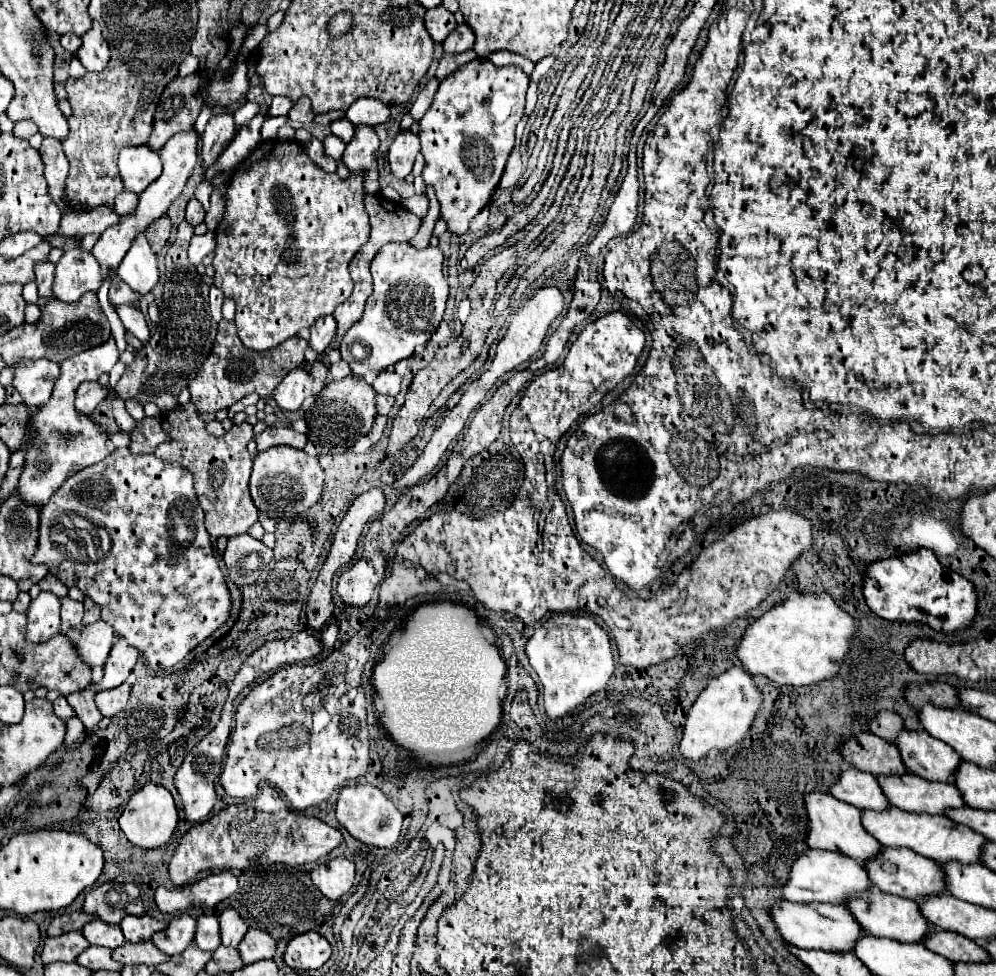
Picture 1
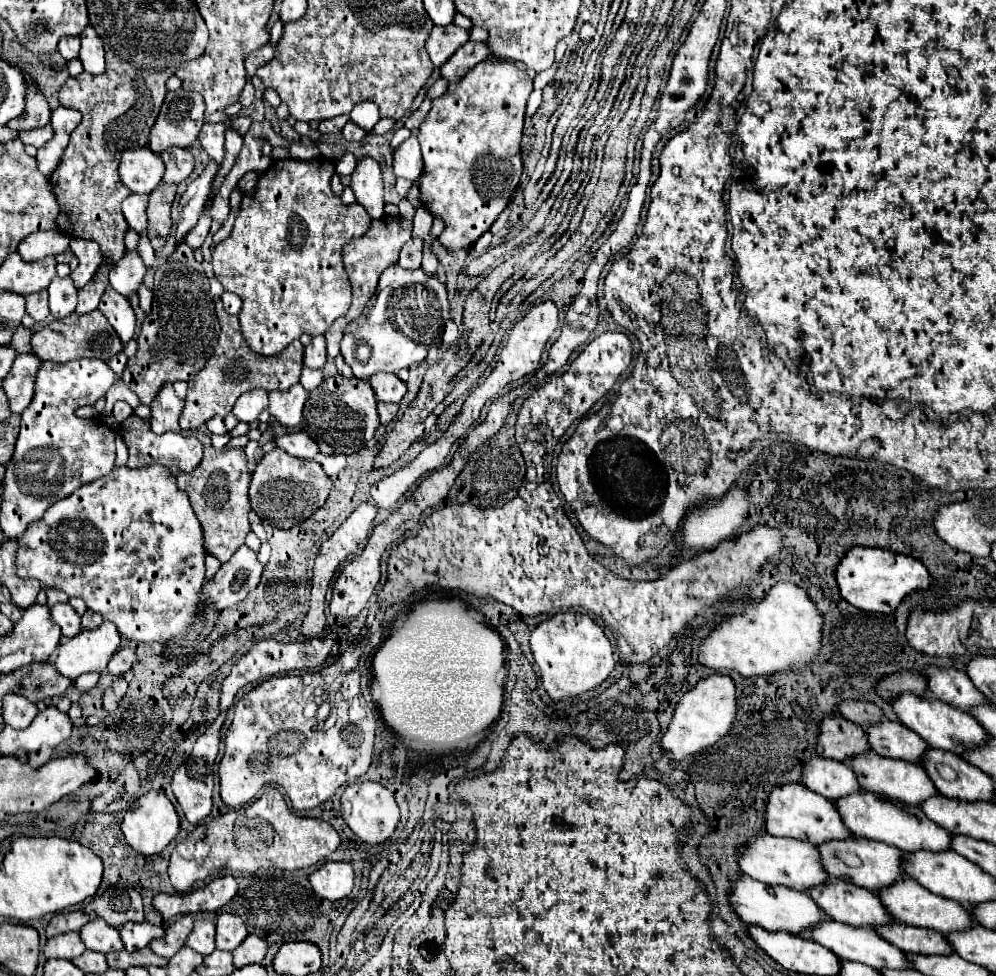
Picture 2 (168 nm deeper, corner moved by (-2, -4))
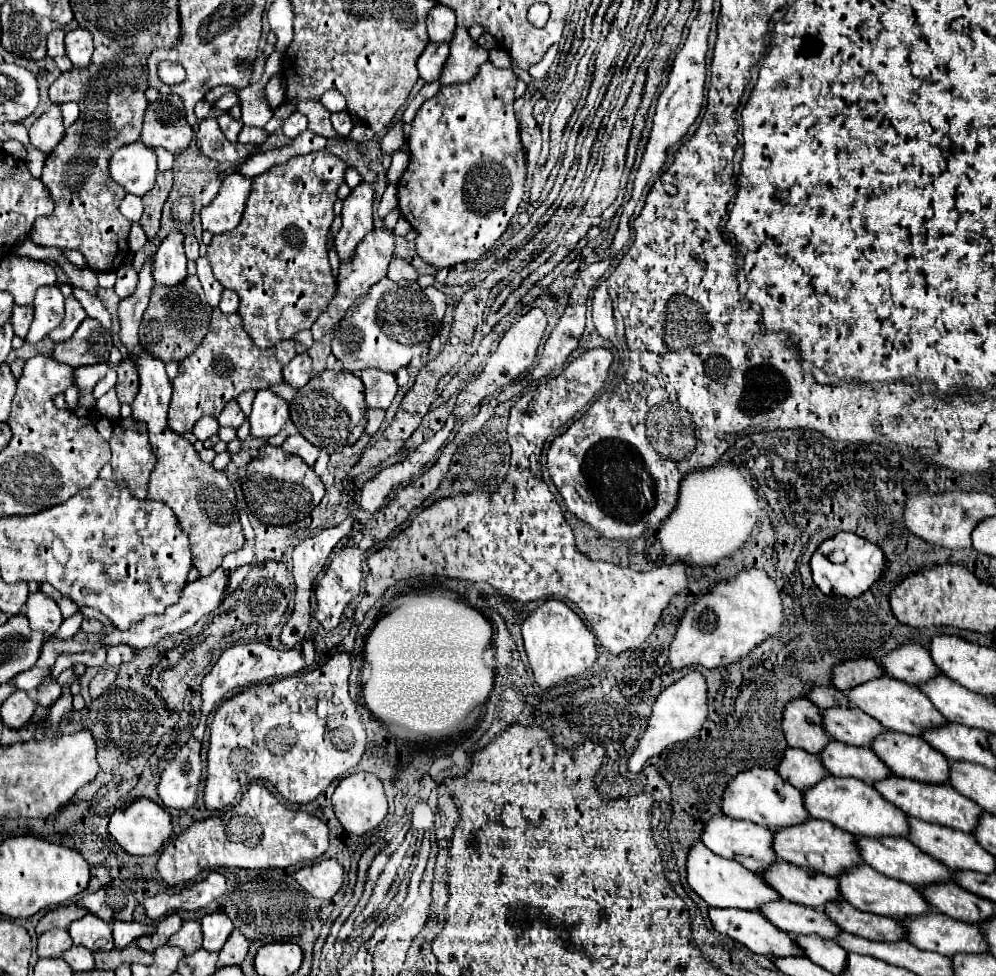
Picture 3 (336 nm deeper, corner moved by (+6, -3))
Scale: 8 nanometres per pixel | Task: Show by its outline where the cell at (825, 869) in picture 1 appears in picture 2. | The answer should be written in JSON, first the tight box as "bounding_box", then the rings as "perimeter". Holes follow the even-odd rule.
{"bounding_box":[738,836,834,892],"perimeter":[[[758,836],[750,844],[742,846],[738,854],[740,854],[738,862],[742,872],[768,886],[786,886],[790,890],[808,892],[818,884],[834,882],[834,876],[830,876],[822,866],[822,856],[818,848],[808,842],[794,842],[790,838],[774,838],[774,836]]]}

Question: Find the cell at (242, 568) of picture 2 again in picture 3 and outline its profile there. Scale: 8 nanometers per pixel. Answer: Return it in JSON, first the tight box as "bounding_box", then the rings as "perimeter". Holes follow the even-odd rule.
{"bounding_box":[100,567,228,649],"perimeter":[[[222,567],[216,569],[212,575],[208,577],[202,577],[202,579],[196,579],[194,583],[188,583],[178,599],[178,603],[170,605],[162,615],[148,615],[144,617],[144,621],[138,621],[138,623],[132,623],[126,631],[120,631],[120,629],[112,629],[110,633],[102,635],[100,643],[102,645],[118,645],[118,643],[126,643],[126,645],[132,645],[132,647],[138,647],[138,649],[144,649],[144,647],[154,647],[158,645],[160,639],[164,639],[166,635],[174,635],[174,633],[180,633],[184,629],[190,629],[194,627],[204,615],[212,613],[222,601],[224,601],[224,589],[228,585],[228,577],[224,575]]]}

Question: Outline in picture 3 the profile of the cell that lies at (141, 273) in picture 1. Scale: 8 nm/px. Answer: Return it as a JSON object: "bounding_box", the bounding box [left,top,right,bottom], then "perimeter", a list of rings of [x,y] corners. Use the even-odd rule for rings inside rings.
{"bounding_box":[120,195,142,221],"perimeter":[[[126,195],[124,201],[120,203],[120,211],[130,221],[140,221],[140,217],[142,217],[142,199],[136,197],[136,195]]]}

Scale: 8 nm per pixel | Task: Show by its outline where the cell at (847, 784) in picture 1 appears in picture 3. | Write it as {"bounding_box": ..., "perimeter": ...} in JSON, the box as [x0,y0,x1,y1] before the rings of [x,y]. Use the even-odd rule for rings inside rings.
{"bounding_box":[776,747,828,791],"perimeter":[[[792,747],[784,749],[784,755],[776,771],[784,781],[788,781],[800,791],[808,789],[808,785],[816,785],[828,775],[828,771],[820,765],[818,755],[812,755],[804,749],[792,749]]]}

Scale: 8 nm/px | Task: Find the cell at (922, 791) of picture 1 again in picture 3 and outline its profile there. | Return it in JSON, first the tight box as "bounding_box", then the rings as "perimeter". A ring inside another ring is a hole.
{"bounding_box":[820,741,892,783],"perimeter":[[[830,741],[820,751],[820,761],[828,773],[838,777],[854,777],[866,783],[890,777],[892,771],[872,753],[870,747],[852,747],[842,741]]]}

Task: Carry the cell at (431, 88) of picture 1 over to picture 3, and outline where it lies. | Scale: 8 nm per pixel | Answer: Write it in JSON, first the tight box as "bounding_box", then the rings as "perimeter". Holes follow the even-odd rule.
{"bounding_box":[380,121,406,155],"perimeter":[[[398,121],[398,123],[392,125],[392,129],[390,129],[390,131],[382,137],[382,141],[380,141],[382,155],[392,155],[392,153],[396,153],[404,143],[406,143],[406,135],[404,135],[404,131],[402,131],[402,121]]]}

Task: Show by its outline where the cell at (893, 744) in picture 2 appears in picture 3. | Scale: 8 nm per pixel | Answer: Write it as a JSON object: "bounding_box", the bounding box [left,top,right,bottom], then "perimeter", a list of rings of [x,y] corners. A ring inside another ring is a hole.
{"bounding_box":[820,707,886,747],"perimeter":[[[828,707],[820,711],[822,729],[836,741],[844,741],[848,745],[870,747],[872,737],[884,733],[886,729],[872,721],[864,711],[856,707]]]}

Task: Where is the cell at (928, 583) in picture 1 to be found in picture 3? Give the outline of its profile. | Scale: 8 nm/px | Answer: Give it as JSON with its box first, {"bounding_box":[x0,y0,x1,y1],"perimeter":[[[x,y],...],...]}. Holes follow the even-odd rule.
{"bounding_box":[810,531,886,599],"perimeter":[[[840,531],[838,535],[820,543],[820,547],[814,551],[814,555],[810,559],[810,569],[812,569],[814,583],[822,593],[852,599],[852,597],[864,593],[866,589],[870,589],[870,585],[878,581],[878,577],[884,569],[884,563],[886,563],[886,559],[884,559],[884,553],[880,551],[880,547],[858,537],[856,533]]]}

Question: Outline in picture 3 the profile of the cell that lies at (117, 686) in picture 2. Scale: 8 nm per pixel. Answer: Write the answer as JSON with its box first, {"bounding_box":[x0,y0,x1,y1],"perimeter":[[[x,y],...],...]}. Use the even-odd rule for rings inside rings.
{"bounding_box":[90,669,116,699],"perimeter":[[[114,669],[98,671],[98,675],[90,681],[90,695],[92,695],[92,699],[100,697],[114,681],[116,681],[116,671]]]}

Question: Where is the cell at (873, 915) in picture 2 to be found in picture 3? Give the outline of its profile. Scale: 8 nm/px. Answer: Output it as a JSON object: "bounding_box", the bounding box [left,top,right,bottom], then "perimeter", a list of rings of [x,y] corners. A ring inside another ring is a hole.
{"bounding_box":[760,861,840,909],"perimeter":[[[776,861],[772,863],[770,869],[764,869],[764,873],[760,875],[776,893],[780,893],[782,899],[800,903],[800,905],[808,905],[814,909],[822,909],[824,903],[828,901],[838,901],[840,893],[838,893],[838,881],[834,877],[828,877],[824,873],[812,873],[812,869],[800,869],[796,865],[790,865],[786,861]]]}

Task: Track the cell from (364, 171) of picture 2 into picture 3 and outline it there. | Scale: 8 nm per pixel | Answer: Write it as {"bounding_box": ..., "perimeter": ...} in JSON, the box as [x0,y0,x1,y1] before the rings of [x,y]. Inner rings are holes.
{"bounding_box":[334,183,374,261],"perimeter":[[[360,183],[344,201],[342,227],[334,239],[334,249],[340,261],[350,261],[356,253],[358,243],[374,229],[372,201],[374,201],[374,191],[368,183]]]}

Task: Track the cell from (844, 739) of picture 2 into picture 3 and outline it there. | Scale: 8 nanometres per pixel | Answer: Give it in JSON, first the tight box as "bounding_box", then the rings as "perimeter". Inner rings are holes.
{"bounding_box":[782,697,832,753],"perimeter":[[[800,697],[786,703],[782,713],[782,731],[790,747],[802,747],[808,753],[820,753],[822,745],[832,737],[826,737],[820,729],[820,709],[812,701]]]}

